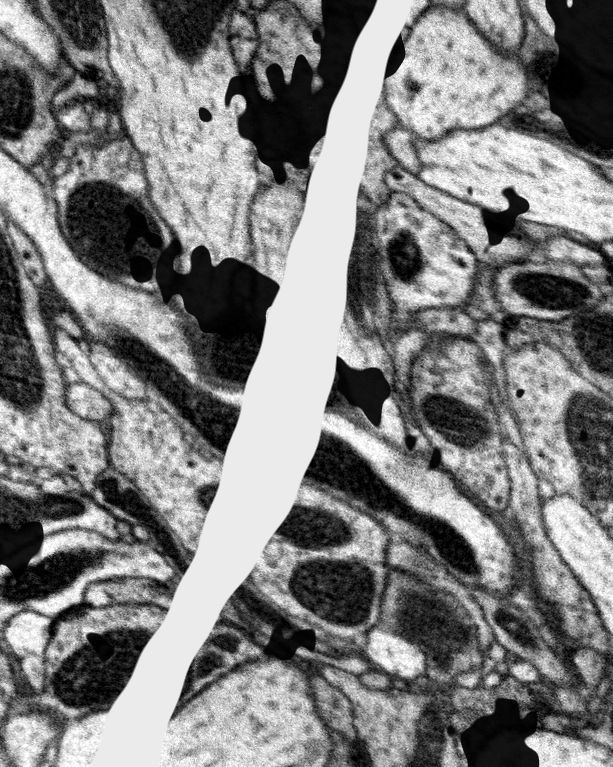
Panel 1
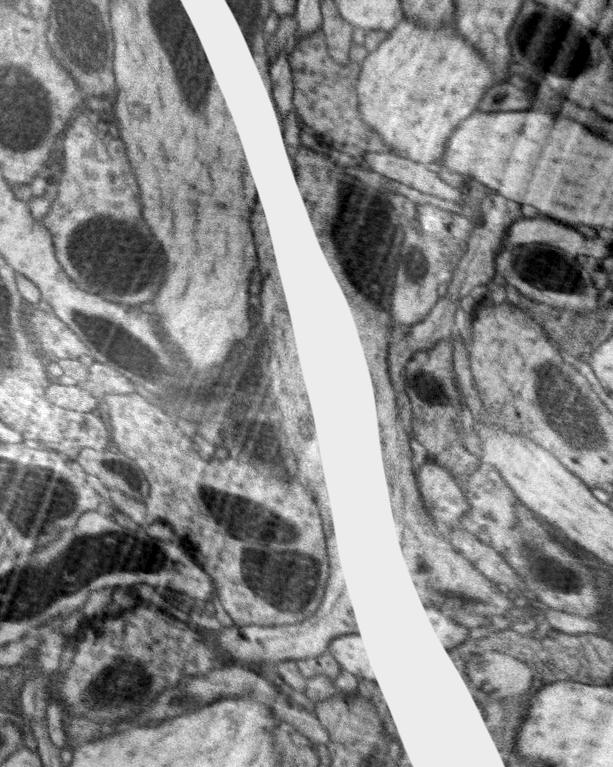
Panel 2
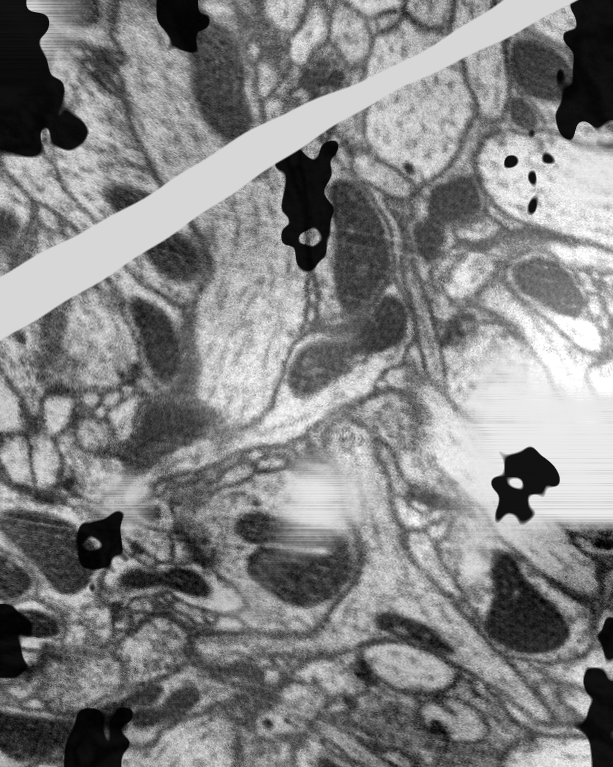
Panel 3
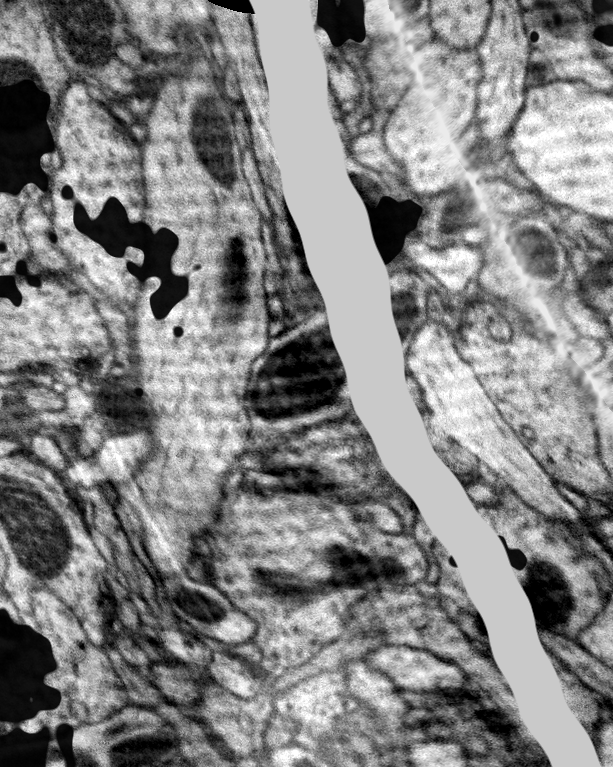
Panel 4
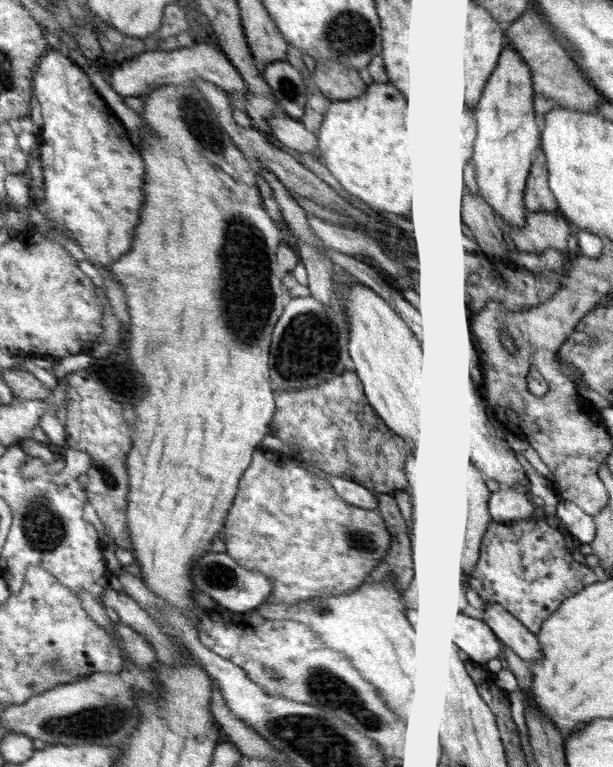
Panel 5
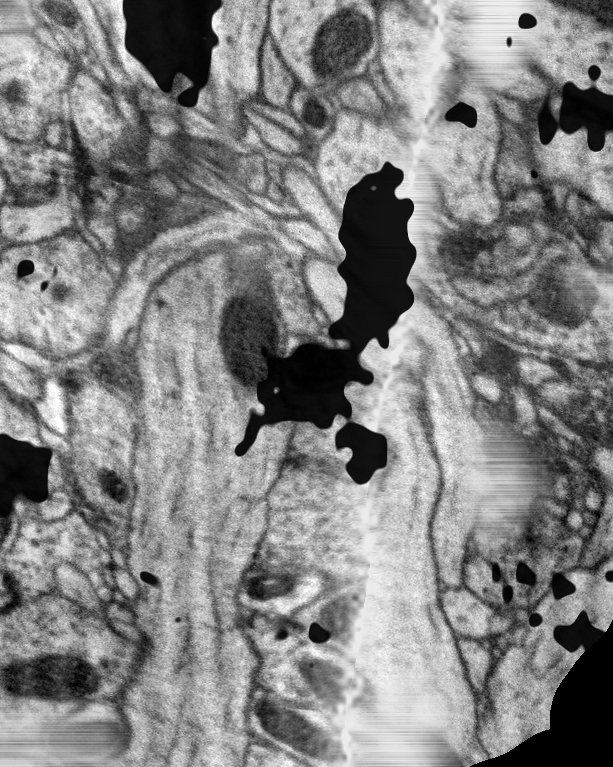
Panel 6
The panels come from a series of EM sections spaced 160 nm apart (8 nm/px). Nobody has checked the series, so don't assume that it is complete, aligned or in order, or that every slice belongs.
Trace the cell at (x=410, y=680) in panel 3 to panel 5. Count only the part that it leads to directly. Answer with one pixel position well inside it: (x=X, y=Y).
(x=475, y=638)

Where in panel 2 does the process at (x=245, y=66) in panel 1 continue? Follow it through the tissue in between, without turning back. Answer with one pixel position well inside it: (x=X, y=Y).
(x=281, y=72)

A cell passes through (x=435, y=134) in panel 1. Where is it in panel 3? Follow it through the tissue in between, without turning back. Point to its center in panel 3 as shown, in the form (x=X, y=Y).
(x=420, y=103)

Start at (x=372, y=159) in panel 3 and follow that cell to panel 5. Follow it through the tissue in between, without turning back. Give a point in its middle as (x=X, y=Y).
(x=293, y=134)

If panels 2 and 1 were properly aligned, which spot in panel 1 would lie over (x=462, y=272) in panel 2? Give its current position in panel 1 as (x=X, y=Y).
(x=461, y=291)

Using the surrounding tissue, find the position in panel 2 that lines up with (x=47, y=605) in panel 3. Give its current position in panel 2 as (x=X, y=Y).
(x=16, y=573)

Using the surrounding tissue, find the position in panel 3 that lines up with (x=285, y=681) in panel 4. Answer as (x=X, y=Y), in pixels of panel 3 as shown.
(x=292, y=658)

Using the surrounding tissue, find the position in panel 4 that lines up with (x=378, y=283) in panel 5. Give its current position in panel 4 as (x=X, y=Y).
(x=421, y=291)

